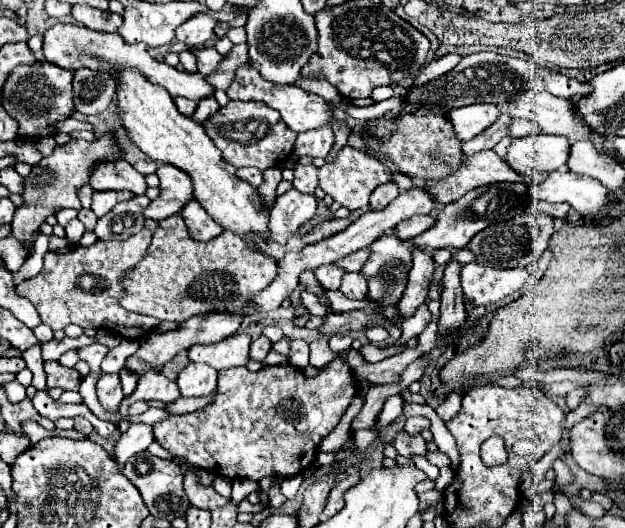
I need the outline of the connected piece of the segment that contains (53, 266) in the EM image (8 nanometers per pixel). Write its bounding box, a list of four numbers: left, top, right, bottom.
[16,229,162,339]

